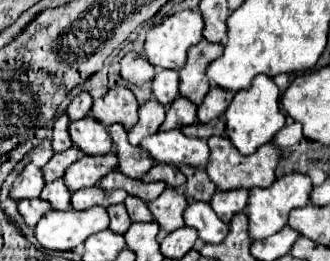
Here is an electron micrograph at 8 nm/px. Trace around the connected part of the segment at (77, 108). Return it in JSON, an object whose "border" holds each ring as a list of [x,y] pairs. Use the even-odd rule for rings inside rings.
{"border":[[[81,92],[73,98],[73,102],[67,106],[67,114],[69,114],[69,120],[79,120],[79,118],[85,118],[91,110],[91,104],[93,104],[93,98],[89,92]]]}

